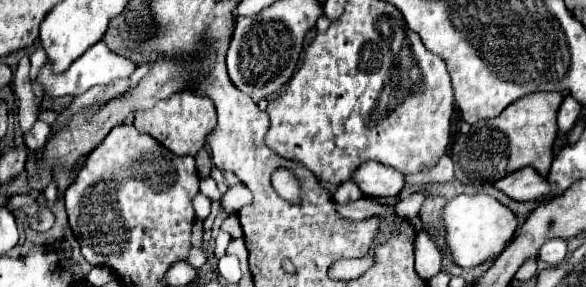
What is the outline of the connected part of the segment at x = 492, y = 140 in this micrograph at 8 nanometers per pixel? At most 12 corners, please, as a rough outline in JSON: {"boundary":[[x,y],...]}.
{"boundary":[[535,92],[451,148],[463,184],[547,176],[565,92]]}

